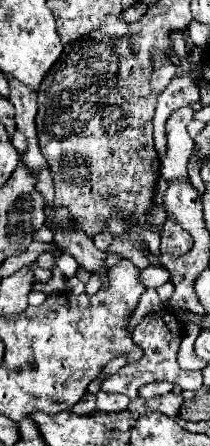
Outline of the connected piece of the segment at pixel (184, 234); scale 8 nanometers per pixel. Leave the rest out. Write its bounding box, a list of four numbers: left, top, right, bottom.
[161,220,193,256]

